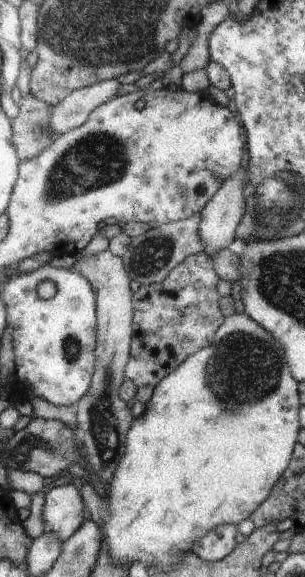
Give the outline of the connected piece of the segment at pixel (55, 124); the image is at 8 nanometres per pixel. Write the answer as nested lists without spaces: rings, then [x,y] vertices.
[[[101,80],[100,83],[72,91],[63,102],[51,107],[49,132],[58,136],[81,126],[95,108],[119,96],[120,86],[117,80]]]

